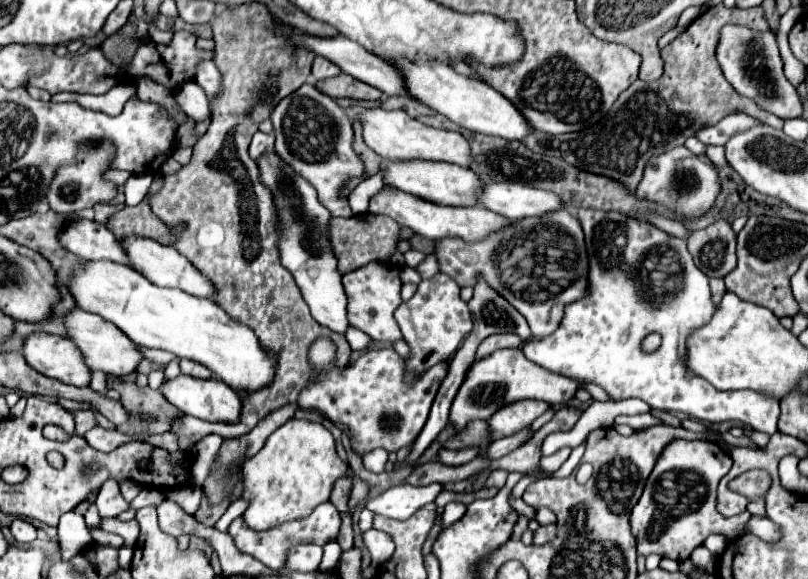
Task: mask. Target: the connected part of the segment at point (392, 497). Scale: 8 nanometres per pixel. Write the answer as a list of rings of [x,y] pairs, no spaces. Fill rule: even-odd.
[[[430,483],[426,487],[396,485],[384,491],[382,495],[368,499],[364,503],[364,509],[370,509],[372,513],[378,513],[378,515],[386,515],[390,519],[408,519],[422,505],[432,503],[440,491],[442,491],[440,483]]]

